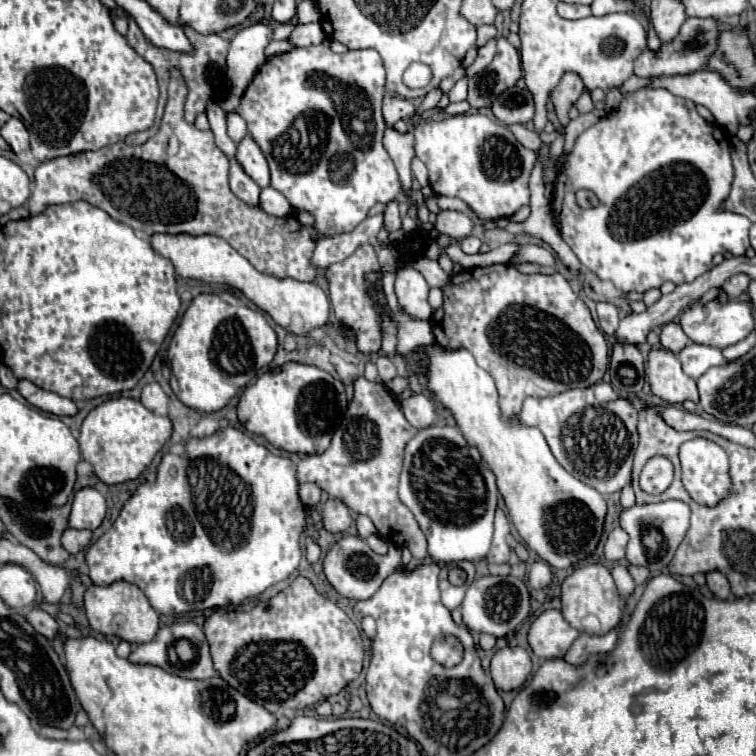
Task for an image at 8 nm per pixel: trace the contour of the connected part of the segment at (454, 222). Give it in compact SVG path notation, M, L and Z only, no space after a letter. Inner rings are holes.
M444 210L444 212L438 214L436 230L442 232L442 234L448 234L448 236L454 236L454 238L462 240L464 236L468 236L472 232L472 220L464 212Z

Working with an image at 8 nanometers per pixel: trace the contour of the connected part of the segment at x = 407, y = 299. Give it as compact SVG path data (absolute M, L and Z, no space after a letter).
M404 266L402 270L398 270L396 296L398 296L398 302L404 308L404 312L408 312L410 316L414 316L418 320L430 320L434 310L428 304L428 292L430 292L430 288L418 270L414 270L410 266Z

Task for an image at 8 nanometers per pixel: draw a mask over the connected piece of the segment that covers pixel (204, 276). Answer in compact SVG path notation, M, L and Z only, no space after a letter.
M152 236L150 238L156 252L168 258L176 274L184 278L194 278L202 282L216 282L228 284L248 300L252 300L260 310L270 314L278 326L284 330L304 336L310 334L314 328L322 328L330 316L330 300L318 284L312 282L298 282L298 280L278 280L274 276L258 272L244 256L240 256L224 238L218 236Z

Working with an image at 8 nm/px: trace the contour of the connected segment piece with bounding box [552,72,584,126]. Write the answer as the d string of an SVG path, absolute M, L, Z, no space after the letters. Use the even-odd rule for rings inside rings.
M566 72L560 80L560 84L552 90L552 102L554 102L556 116L562 122L562 126L568 124L568 120L570 120L568 110L580 98L582 90L584 90L584 84L582 84L580 76L574 74L574 72Z

